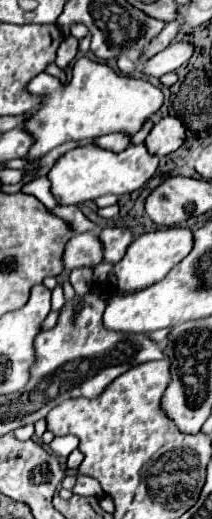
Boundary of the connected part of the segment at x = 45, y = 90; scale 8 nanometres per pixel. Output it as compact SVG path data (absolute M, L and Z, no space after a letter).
M79 58L73 66L73 78L67 86L61 86L57 78L41 72L37 74L31 82L29 82L29 92L31 94L39 94L43 96L43 104L41 108L25 122L25 130L33 136L33 146L29 150L29 160L37 160L43 154L47 154L49 150L53 150L55 146L63 144L63 142L71 142L71 140L83 140L83 138L97 138L109 132L127 132L127 134L135 134L139 132L139 128L143 126L143 122L147 118L151 118L163 104L163 92L153 86L151 82L143 80L143 78L131 78L131 76L121 76L115 74L107 64L99 64L93 62L89 58Z

